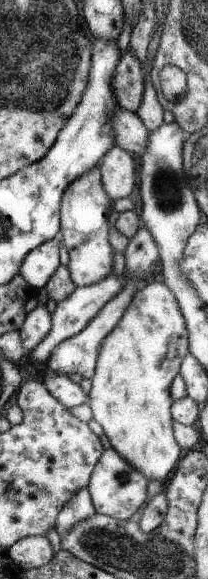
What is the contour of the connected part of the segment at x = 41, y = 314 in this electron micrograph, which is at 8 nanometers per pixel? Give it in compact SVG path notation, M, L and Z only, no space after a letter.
M46 305L36 306L23 321L18 330L27 354L49 334L53 316L49 313Z

